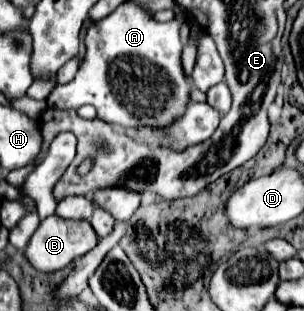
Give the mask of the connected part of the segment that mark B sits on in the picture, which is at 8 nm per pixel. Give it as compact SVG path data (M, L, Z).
M53 214L53 216L45 218L39 224L39 228L35 230L35 234L31 236L31 242L25 248L25 256L37 270L53 272L53 270L65 268L77 256L81 258L83 254L93 250L97 246L97 242L99 242L99 238L93 232L93 226L87 224L87 220L75 220L75 222L73 220L61 220L61 216Z

